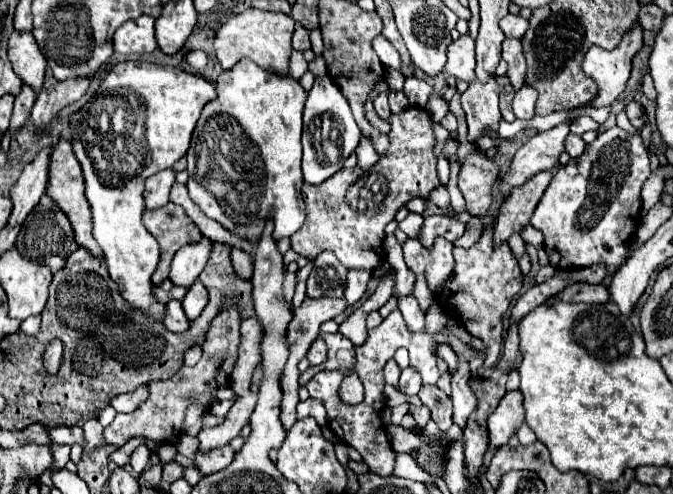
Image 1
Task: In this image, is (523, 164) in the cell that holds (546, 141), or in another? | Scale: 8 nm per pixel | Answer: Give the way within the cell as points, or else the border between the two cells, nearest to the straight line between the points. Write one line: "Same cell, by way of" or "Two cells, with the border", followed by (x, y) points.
Same cell, by way of (535, 152)

